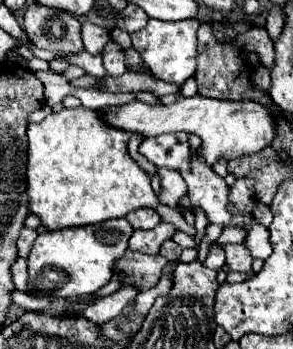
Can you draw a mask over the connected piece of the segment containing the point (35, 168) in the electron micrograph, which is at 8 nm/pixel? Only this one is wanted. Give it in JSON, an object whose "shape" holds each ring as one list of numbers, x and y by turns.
{"shape":[[75,107,75,109,61,109,57,113,51,113,47,115,41,123,37,125,29,125,27,129,27,137,29,137,29,155,27,155,27,195,31,195,31,213,39,215,41,223,45,227,49,227,51,231,53,229,63,229,63,227,77,227,77,225,93,225,93,223,101,223,101,221,107,221,107,219,115,219,115,217,125,217,129,211,135,211,135,209,143,209,143,207,149,207,149,209,155,209,163,221,169,221,177,227,177,223,181,221,181,215,177,213,177,209,173,207,165,207,159,203,155,191,151,189,151,179,149,175,133,161,133,157,129,155,127,151,127,145,129,145,129,139,131,135,139,135,143,139,141,133,133,133,133,131,125,131,125,129,117,129,113,125,109,125,105,119,103,119,103,109,89,109,89,107]]}

